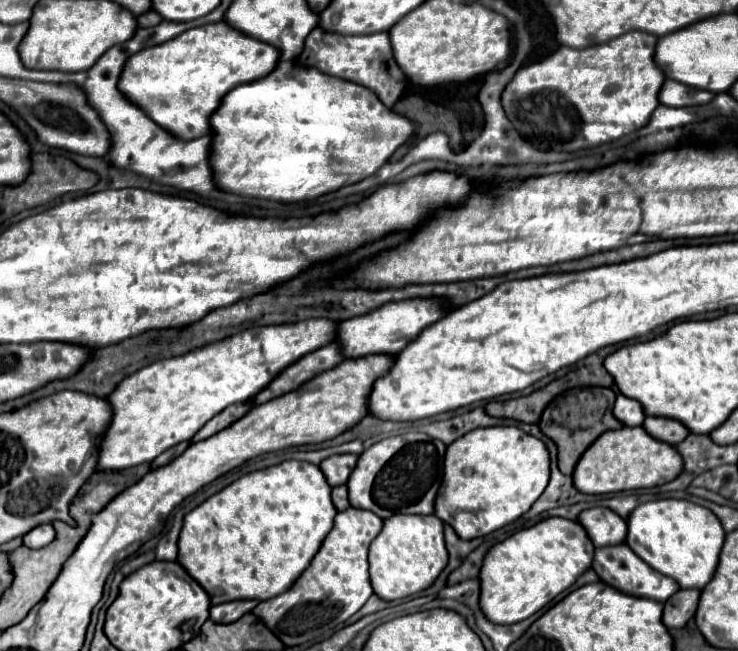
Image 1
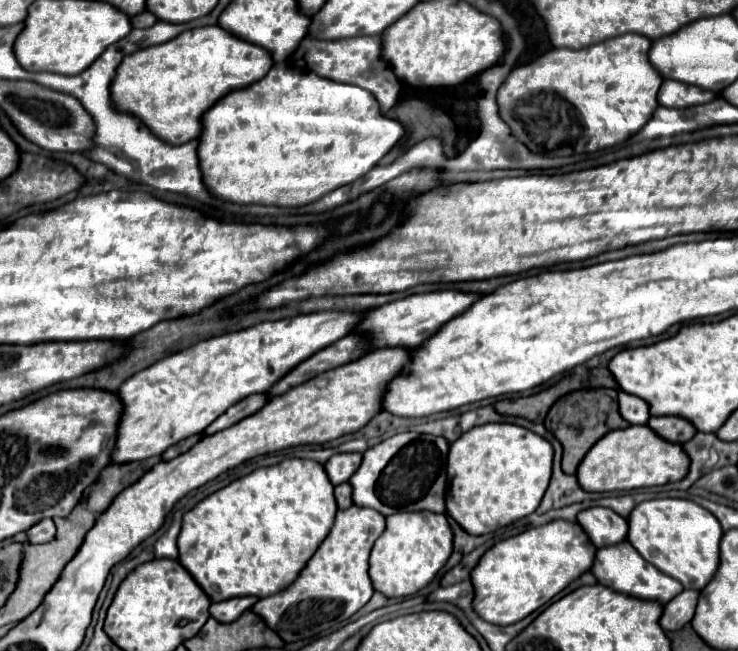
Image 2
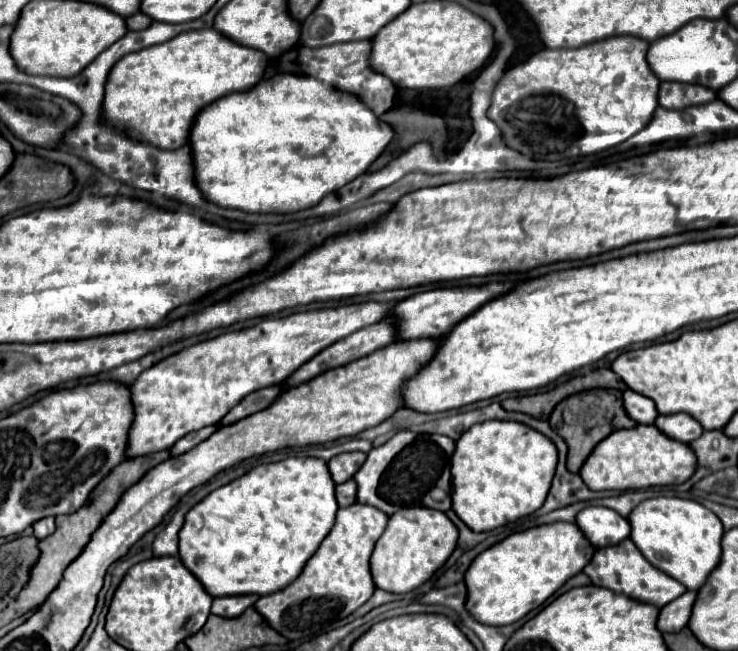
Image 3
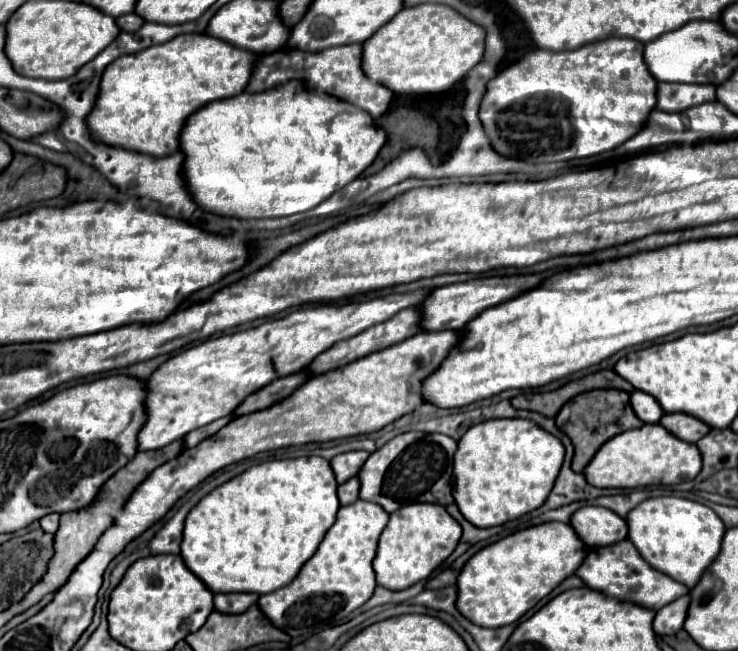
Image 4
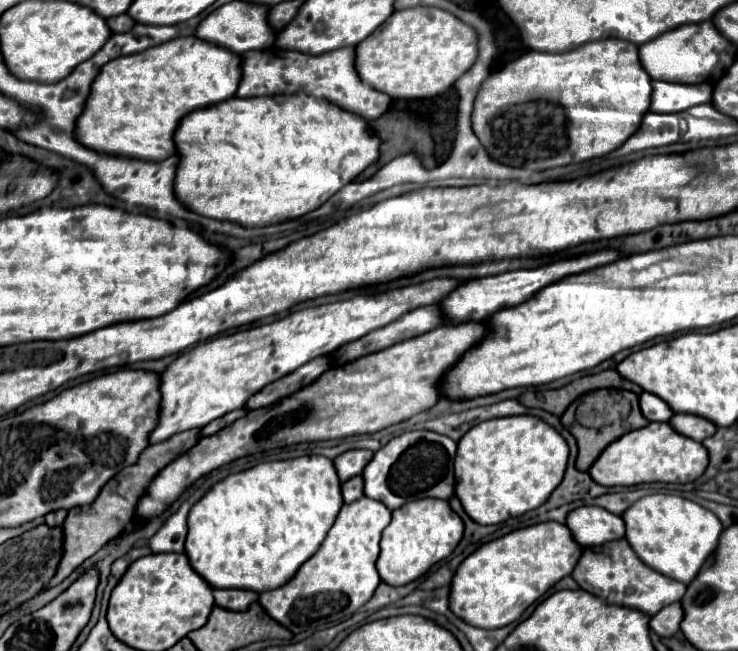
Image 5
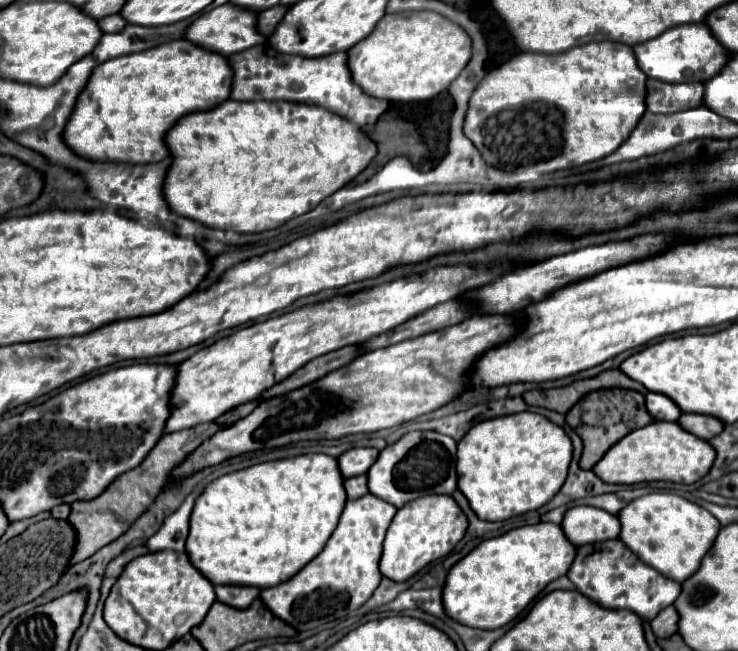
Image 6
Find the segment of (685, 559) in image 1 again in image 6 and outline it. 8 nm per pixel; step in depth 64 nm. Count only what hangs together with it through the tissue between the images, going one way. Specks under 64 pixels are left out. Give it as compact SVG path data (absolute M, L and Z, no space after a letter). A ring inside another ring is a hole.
M666 492L636 498L618 514L618 518L622 522L620 538L624 544L628 544L628 548L644 560L644 564L680 582L688 580L698 570L704 554L712 548L720 530L720 522L708 510L682 496Z

